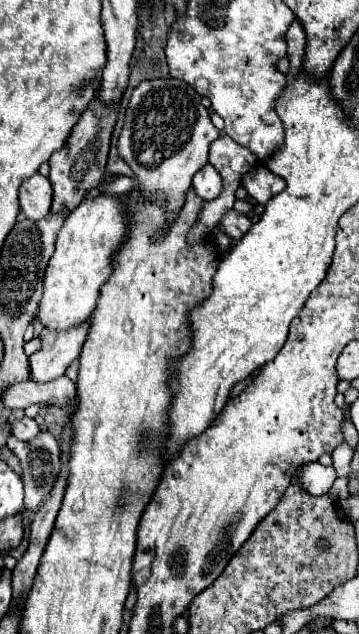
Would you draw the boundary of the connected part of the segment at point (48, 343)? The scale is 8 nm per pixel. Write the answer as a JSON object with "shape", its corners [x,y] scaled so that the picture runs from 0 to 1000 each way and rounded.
{"shape":[[[223,511],[223,517],[189,517],[189,524],[145,524],[145,517],[117,517],[117,546],[84,562],[84,596],[100,603],[134,603],[178,590],[178,584],[223,565],[228,543],[251,511]]]}

